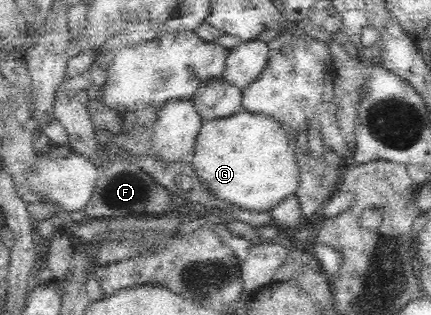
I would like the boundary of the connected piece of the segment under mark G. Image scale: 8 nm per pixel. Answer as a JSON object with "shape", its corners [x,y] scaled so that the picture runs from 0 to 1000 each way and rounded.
{"shape":[[[571,349],[527,375],[473,384],[448,470],[445,514],[459,571],[506,632],[561,667],[626,670],[668,619],[689,606],[696,530],[687,473],[636,375],[571,362]]]}

